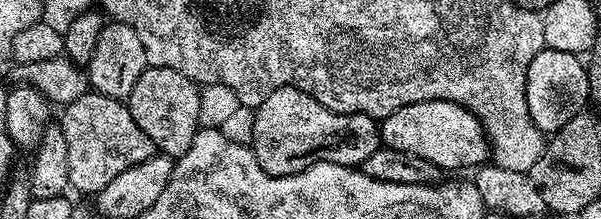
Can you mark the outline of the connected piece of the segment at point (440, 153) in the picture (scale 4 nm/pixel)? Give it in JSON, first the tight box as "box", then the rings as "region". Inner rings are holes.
{"box":[380,100,492,170],"region":[[[447,100],[412,102],[408,106],[400,106],[400,110],[388,114],[380,122],[380,140],[385,147],[428,158],[428,162],[436,162],[436,166],[444,170],[474,170],[487,163],[492,156],[490,142],[478,119],[469,115],[464,106]]]}

